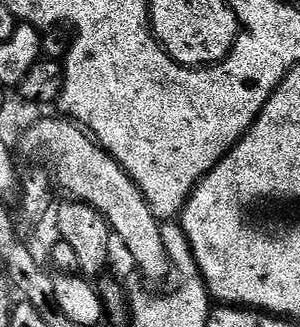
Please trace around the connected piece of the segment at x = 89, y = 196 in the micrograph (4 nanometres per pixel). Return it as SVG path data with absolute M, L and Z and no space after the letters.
M43 117L39 123L33 125L24 133L22 142L31 151L36 151L39 155L47 158L49 166L55 170L53 172L54 182L58 190L68 191L72 200L88 203L93 209L97 209L107 219L107 224L111 226L114 238L123 242L125 250L131 254L133 262L139 266L139 271L147 279L163 279L166 275L172 274L173 268L171 259L165 249L165 241L161 241L161 223L151 212L151 207L145 201L141 189L125 173L125 169L107 151L103 150L94 138L84 128L76 125L66 117L59 119L48 119Z

